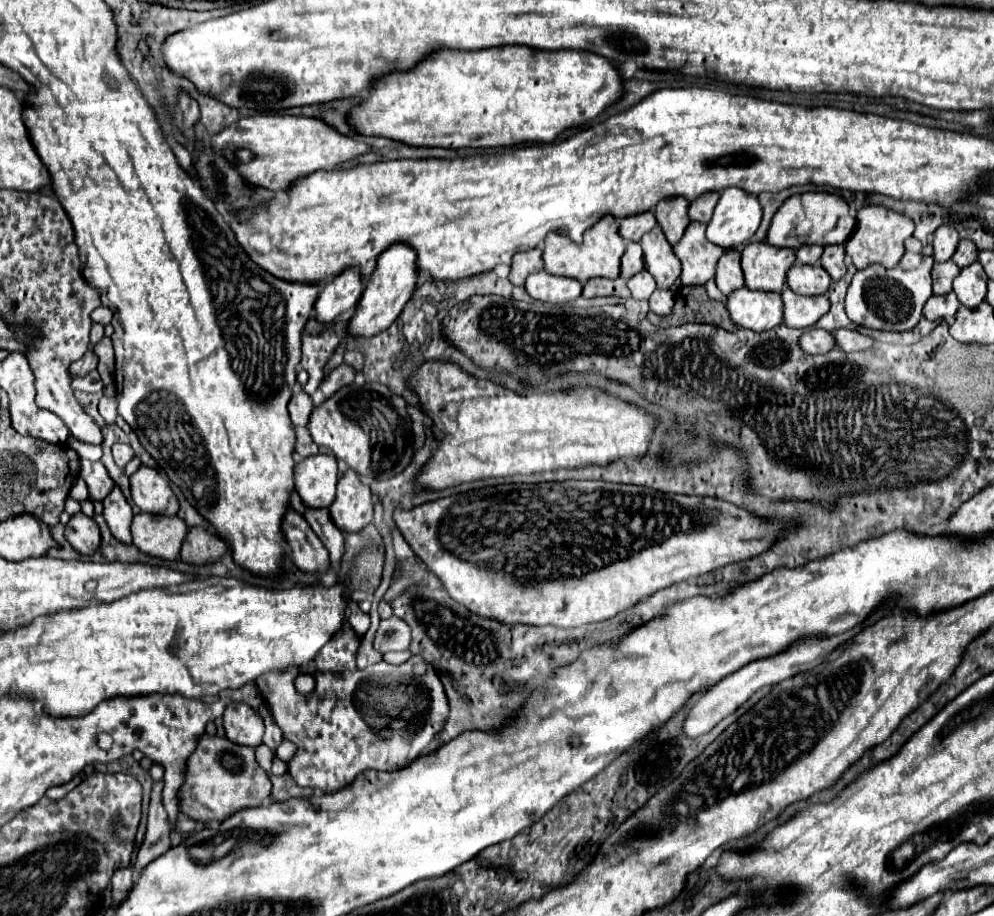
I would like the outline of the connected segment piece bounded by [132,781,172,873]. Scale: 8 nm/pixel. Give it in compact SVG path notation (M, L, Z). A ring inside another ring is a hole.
M164 781L152 783L148 827L146 827L146 835L144 835L144 841L142 841L140 851L138 851L138 859L132 865L132 869L136 873L142 871L148 863L152 863L156 857L164 855L170 849L172 827L168 821L168 813L164 811L164 805L162 805L162 787L164 787Z

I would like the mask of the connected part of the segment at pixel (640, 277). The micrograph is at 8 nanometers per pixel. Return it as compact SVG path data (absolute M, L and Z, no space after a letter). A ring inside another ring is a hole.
M644 269L628 279L628 289L632 291L634 299L648 299L654 293L656 283L654 283L654 277Z

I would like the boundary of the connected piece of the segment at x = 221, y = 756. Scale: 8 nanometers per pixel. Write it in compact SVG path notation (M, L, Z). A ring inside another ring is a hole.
M200 735L194 753L186 761L184 783L178 791L180 813L202 823L224 821L240 809L264 805L270 789L272 783L264 769L256 763L252 747L236 745L218 735Z

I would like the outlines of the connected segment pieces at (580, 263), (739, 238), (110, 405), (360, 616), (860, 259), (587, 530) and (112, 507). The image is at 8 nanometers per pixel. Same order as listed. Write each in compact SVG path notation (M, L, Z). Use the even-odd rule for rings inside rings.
M606 215L600 219L600 223L594 223L586 233L584 241L578 245L566 235L560 233L550 233L544 243L544 265L550 275L560 275L560 277L572 277L580 283L586 283L592 277L608 277L616 279L620 275L620 257L624 255L626 243L618 235L618 223L612 215Z
M730 187L720 193L720 201L714 209L712 221L706 227L706 239L722 249L734 249L738 245L746 243L756 233L760 221L762 221L762 207L758 203L758 197L748 195L746 191L740 191L736 187Z
M102 397L100 399L100 415L106 419L108 425L114 423L118 411L116 411L116 397Z
M356 607L356 611L352 611L352 615L348 617L348 623L358 635L364 635L368 631L368 627L370 627L370 617Z
M870 205L870 207L862 207L856 213L856 229L850 235L850 239L844 243L844 247L856 269L864 269L872 263L894 267L904 255L904 239L910 237L912 233L914 233L914 221L910 217L882 205Z
M562 481L562 483L538 483L538 485L522 485L522 483L504 483L496 487L480 487L466 493L454 493L444 499L436 499L430 503L422 503L410 511L394 509L394 523L412 547L412 551L428 565L428 569L442 581L444 589L450 597L462 605L466 605L472 613L498 619L502 623L524 623L524 625L554 625L554 627L578 627L594 621L612 619L614 615L630 609L640 599L650 597L652 593L666 589L680 581L692 581L704 573L710 573L728 563L750 559L762 551L766 551L778 537L782 537L784 527L778 521L760 519L732 503L724 503L714 497L688 497L674 493L660 493L648 487L638 485L622 485L622 483L604 483L604 481Z
M114 487L114 491L108 495L108 499L104 499L104 519L106 519L112 535L120 543L132 545L132 535L130 535L132 507L128 505L120 487Z

